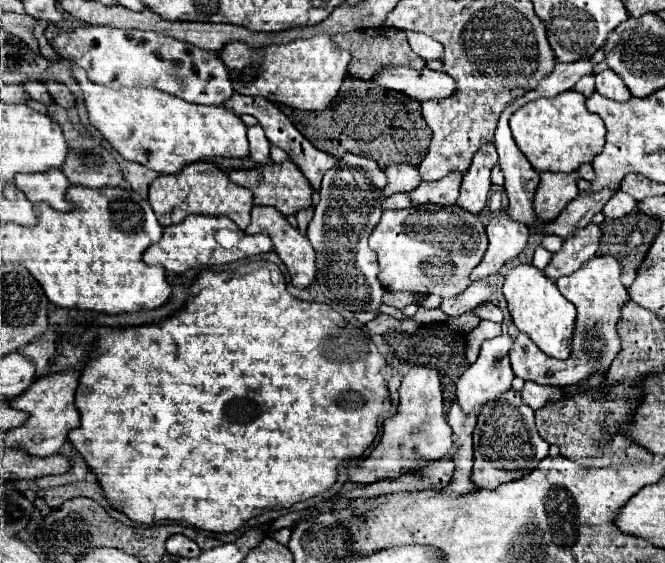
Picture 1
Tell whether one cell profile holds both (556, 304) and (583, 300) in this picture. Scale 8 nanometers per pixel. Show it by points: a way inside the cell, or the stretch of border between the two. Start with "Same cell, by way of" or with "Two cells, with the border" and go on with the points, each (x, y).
Two cells, with the border (520, 332), (527, 334), (530, 340), (548, 356), (557, 359), (568, 358), (572, 349), (577, 312), (574, 304), (562, 296), (555, 281)

